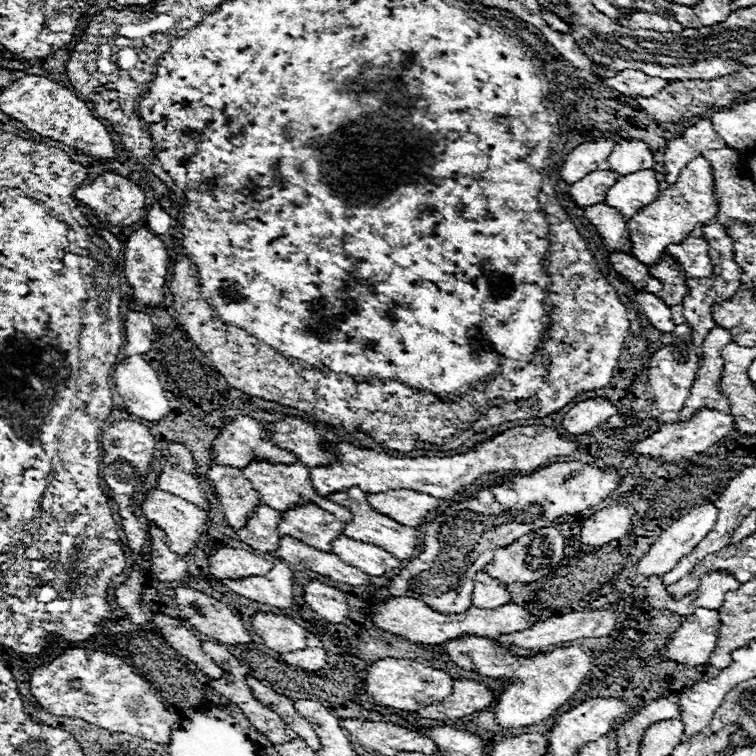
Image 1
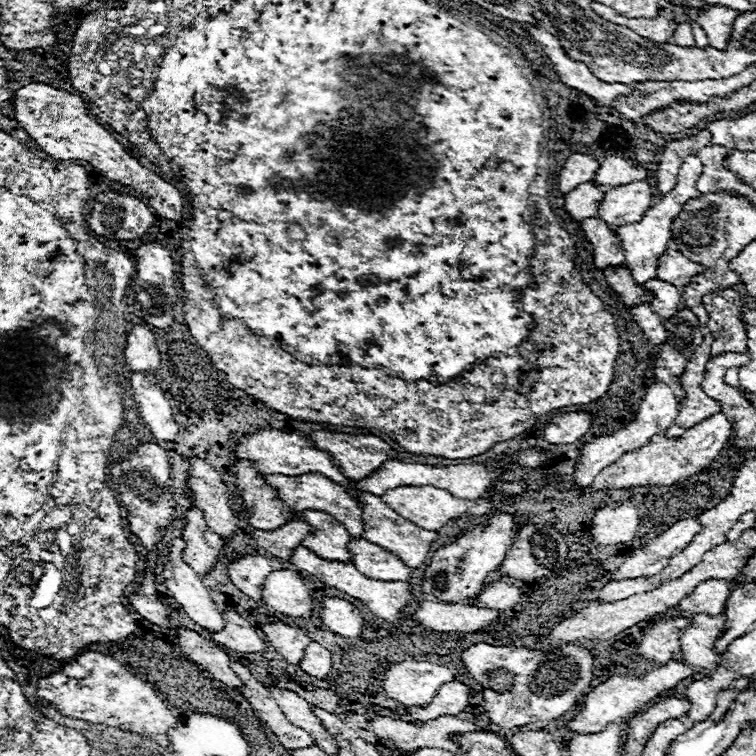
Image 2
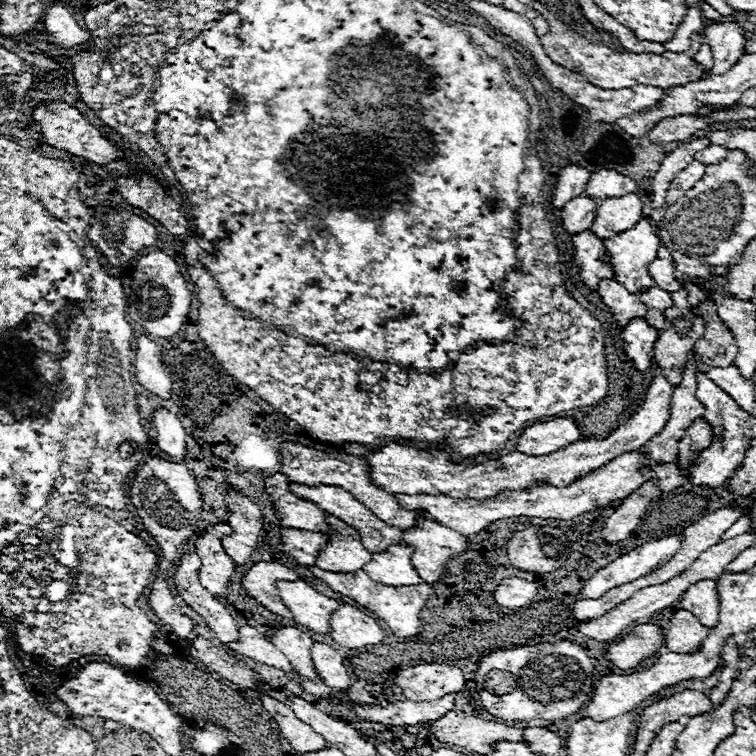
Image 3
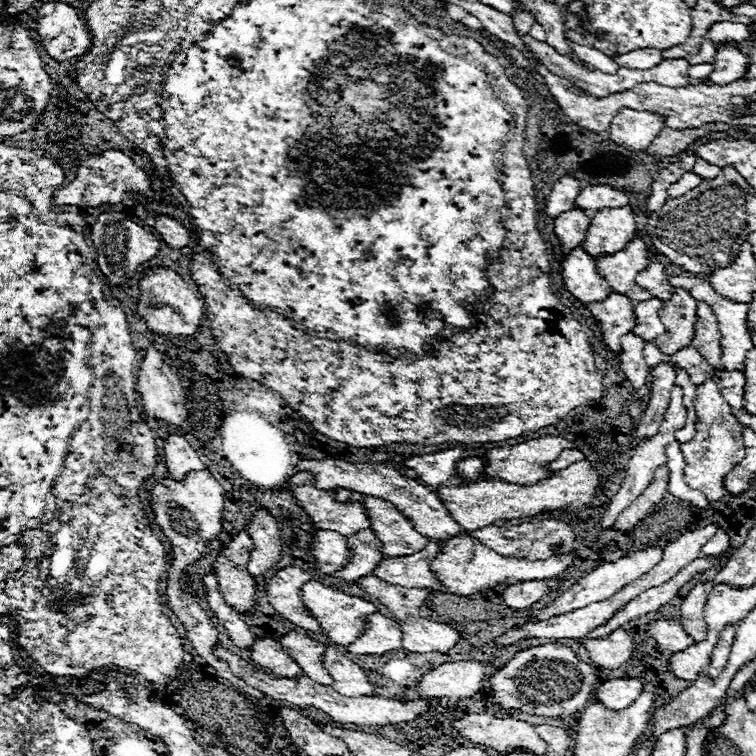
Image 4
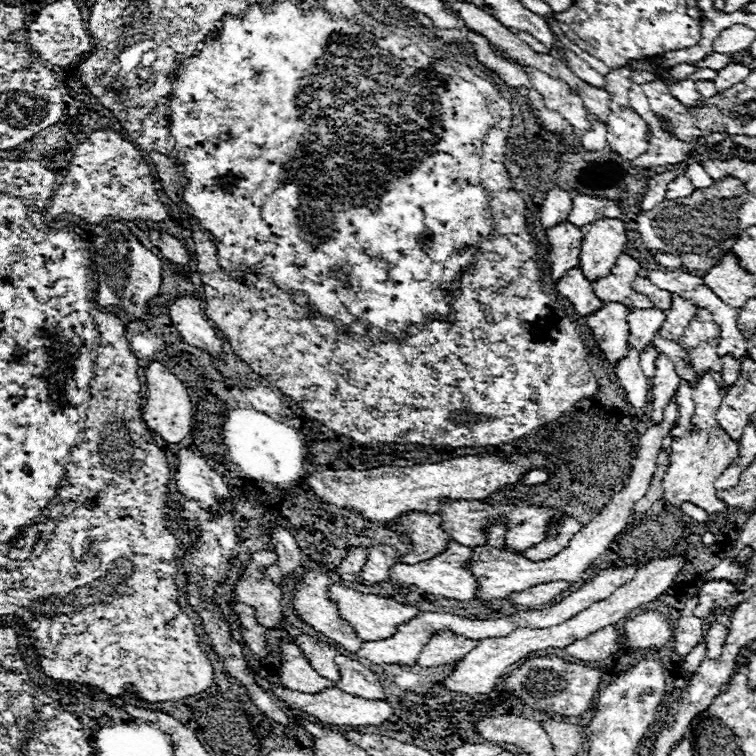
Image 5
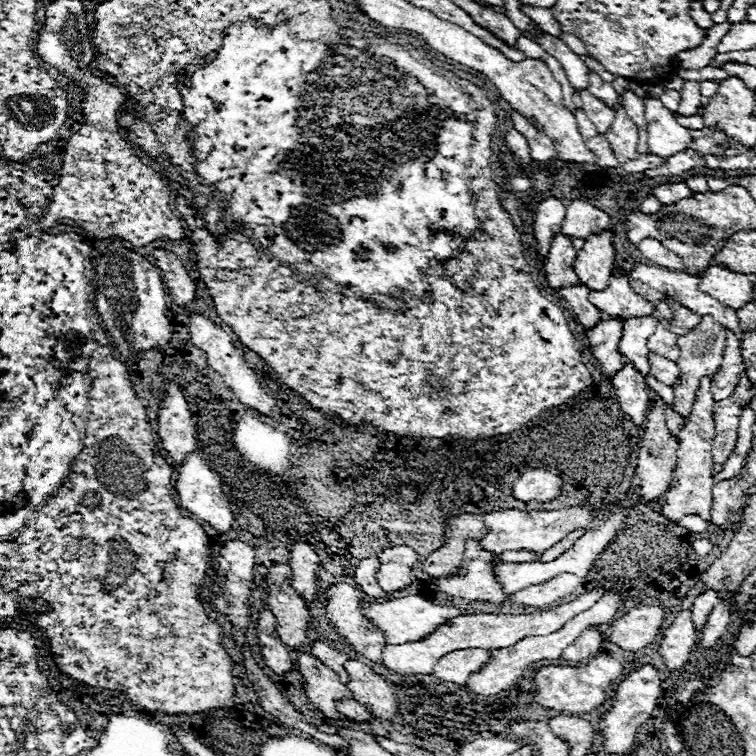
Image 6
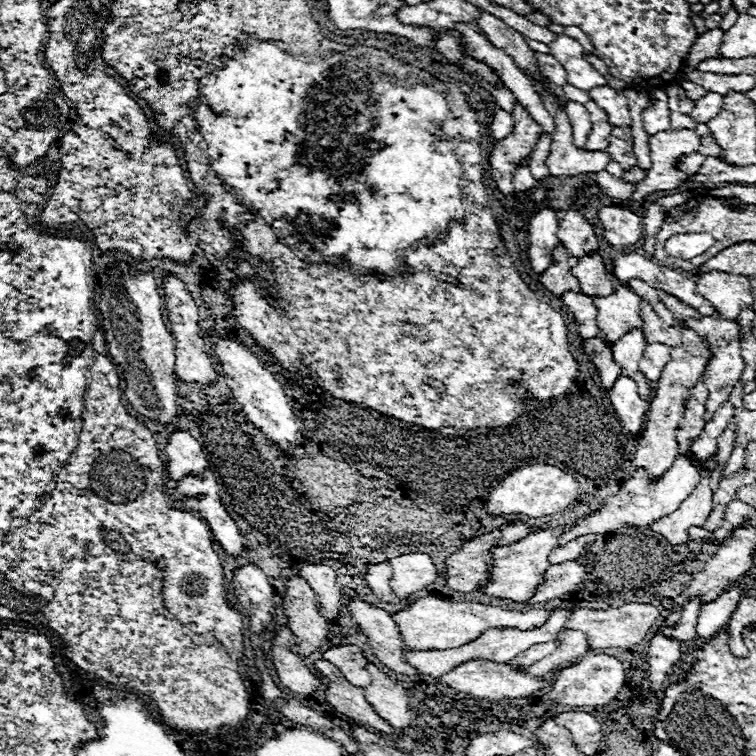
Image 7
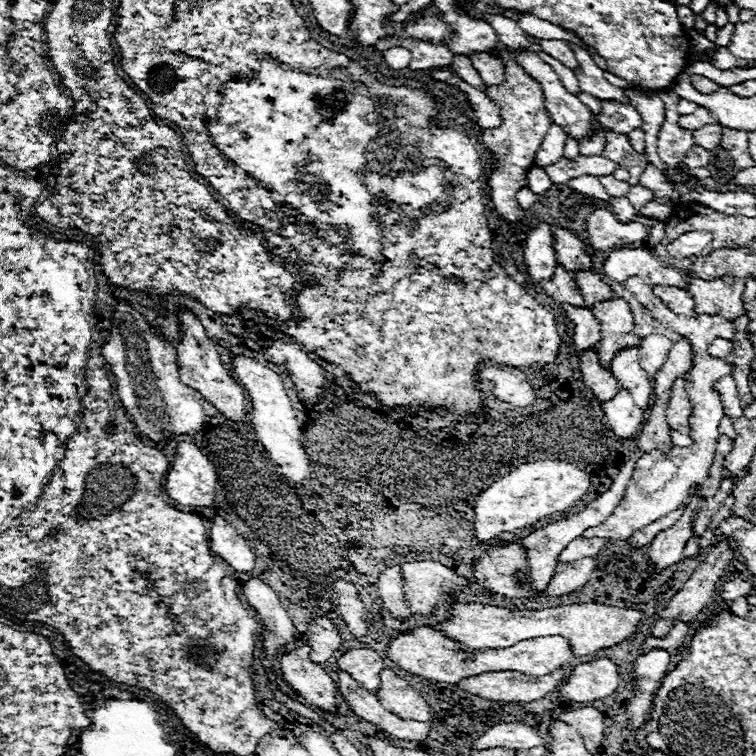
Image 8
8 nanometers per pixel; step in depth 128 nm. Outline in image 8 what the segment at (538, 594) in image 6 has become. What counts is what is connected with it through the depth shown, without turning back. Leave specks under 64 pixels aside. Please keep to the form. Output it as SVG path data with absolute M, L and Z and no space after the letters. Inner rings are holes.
M583 558L576 564L558 564L556 574L552 576L544 594L546 596L570 594L570 592L582 588L590 580L592 570L594 570L593 558Z

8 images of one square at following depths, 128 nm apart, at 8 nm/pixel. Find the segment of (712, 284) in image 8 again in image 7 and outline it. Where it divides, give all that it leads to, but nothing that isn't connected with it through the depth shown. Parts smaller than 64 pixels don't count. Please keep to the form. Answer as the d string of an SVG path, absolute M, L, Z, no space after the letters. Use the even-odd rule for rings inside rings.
M716 270L702 272L696 280L696 292L710 300L728 320L736 320L738 312L754 302L750 288L752 286L748 276L734 276Z

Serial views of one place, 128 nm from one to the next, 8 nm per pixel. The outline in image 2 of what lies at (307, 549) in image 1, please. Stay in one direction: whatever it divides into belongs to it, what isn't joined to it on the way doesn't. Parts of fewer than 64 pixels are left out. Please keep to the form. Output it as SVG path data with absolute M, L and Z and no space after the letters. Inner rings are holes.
M300 546L294 550L290 562L302 570L302 572L308 572L310 576L314 576L316 580L344 592L344 594L350 594L354 598L358 598L360 602L364 602L378 618L384 618L384 620L390 620L390 622L398 622L400 620L400 610L408 606L410 598L412 598L412 586L408 582L384 582L384 580L372 580L364 574L360 574L352 564L346 564L346 562L336 562L336 560L324 560L320 556L316 556L312 550Z

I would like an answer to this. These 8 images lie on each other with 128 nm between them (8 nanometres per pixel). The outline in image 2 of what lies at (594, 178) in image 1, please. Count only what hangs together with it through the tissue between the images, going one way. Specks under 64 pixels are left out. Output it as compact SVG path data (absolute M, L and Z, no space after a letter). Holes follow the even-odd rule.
M584 182L576 186L572 192L568 192L564 198L566 198L564 208L568 210L568 214L580 222L588 216L596 216L604 192L594 182Z

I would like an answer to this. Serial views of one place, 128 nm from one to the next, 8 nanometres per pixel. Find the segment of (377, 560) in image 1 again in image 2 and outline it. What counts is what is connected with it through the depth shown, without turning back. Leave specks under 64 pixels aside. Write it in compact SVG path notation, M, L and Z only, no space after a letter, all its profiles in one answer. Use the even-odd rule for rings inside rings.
M352 538L346 548L352 554L352 564L368 578L384 582L398 582L410 578L410 568L396 554L386 552L378 544L362 538Z

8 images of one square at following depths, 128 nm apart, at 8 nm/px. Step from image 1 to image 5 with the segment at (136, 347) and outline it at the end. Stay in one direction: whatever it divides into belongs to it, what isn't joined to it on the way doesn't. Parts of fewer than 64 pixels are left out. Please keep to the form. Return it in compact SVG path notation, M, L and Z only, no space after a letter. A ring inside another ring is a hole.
M150 362L146 368L146 398L142 406L142 418L144 422L156 430L168 444L178 444L182 438L190 434L192 424L192 404L188 400L188 392L184 384L162 364L162 362Z

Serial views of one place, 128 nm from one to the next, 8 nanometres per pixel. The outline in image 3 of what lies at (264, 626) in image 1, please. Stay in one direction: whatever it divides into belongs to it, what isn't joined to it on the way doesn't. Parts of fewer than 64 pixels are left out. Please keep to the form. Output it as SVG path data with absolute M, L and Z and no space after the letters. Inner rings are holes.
M286 626L286 628L276 630L272 634L270 642L276 644L276 648L288 656L288 660L292 662L292 668L300 676L314 680L314 684L322 682L318 678L318 674L314 672L314 664L312 664L312 658L310 658L310 648L312 648L314 640L306 632L294 628L294 626Z

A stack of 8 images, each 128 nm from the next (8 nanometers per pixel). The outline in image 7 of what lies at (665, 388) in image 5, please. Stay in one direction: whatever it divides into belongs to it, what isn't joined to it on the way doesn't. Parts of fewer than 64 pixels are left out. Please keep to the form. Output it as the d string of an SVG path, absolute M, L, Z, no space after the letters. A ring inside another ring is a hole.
M648 344L640 360L640 370L650 380L660 380L664 366L670 362L670 348L664 344Z

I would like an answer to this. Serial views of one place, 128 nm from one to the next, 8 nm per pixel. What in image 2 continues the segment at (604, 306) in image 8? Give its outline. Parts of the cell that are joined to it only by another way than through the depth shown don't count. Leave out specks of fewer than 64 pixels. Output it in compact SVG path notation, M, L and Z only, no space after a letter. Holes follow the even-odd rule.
M688 156L688 160L680 166L678 170L678 182L676 182L676 188L672 192L668 192L658 204L650 206L646 210L646 214L642 216L640 222L636 224L630 224L630 226L618 226L616 228L616 234L620 236L620 242L622 242L622 248L624 248L624 254L626 254L626 266L632 270L632 276L638 284L644 284L646 280L650 278L656 278L656 268L658 268L658 256L666 252L670 240L672 240L672 224L674 224L674 218L680 214L680 210L684 208L684 204L690 200L690 198L698 198L700 192L696 190L696 182L700 178L700 172L702 172L702 162L698 156Z

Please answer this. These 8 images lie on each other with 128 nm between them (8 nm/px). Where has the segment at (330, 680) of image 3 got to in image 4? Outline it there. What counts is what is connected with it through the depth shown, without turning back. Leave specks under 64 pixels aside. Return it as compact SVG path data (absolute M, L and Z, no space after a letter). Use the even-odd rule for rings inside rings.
M328 646L322 654L324 668L332 676L332 688L344 696L372 696L372 686L366 672L348 660L342 652Z

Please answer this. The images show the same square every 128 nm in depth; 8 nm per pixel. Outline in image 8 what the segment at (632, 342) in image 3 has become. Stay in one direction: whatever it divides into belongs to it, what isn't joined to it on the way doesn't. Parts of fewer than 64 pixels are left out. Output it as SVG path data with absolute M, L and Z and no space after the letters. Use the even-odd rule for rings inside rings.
M620 388L612 400L602 404L602 408L608 418L608 426L616 436L632 438L638 432L644 418L644 410L636 406L626 388Z

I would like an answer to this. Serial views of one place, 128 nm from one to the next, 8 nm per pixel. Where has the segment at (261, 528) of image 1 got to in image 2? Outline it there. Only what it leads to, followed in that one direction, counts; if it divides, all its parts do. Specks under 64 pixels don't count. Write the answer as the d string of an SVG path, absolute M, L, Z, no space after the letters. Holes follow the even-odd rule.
M294 518L288 520L284 526L276 528L276 530L254 530L250 532L250 536L254 538L254 542L264 548L266 552L270 552L276 558L288 560L294 552L296 546L300 546L300 540L310 532L308 524L302 518Z

